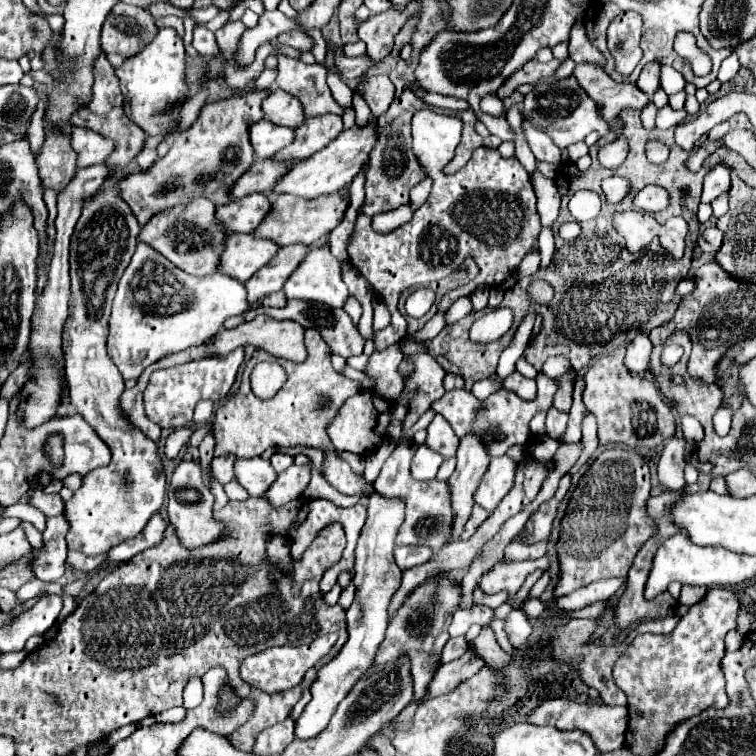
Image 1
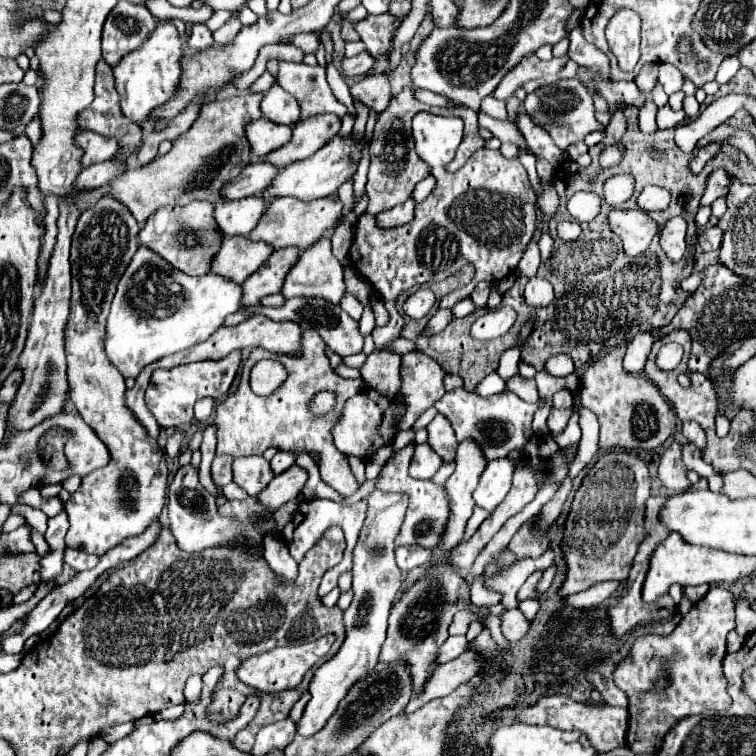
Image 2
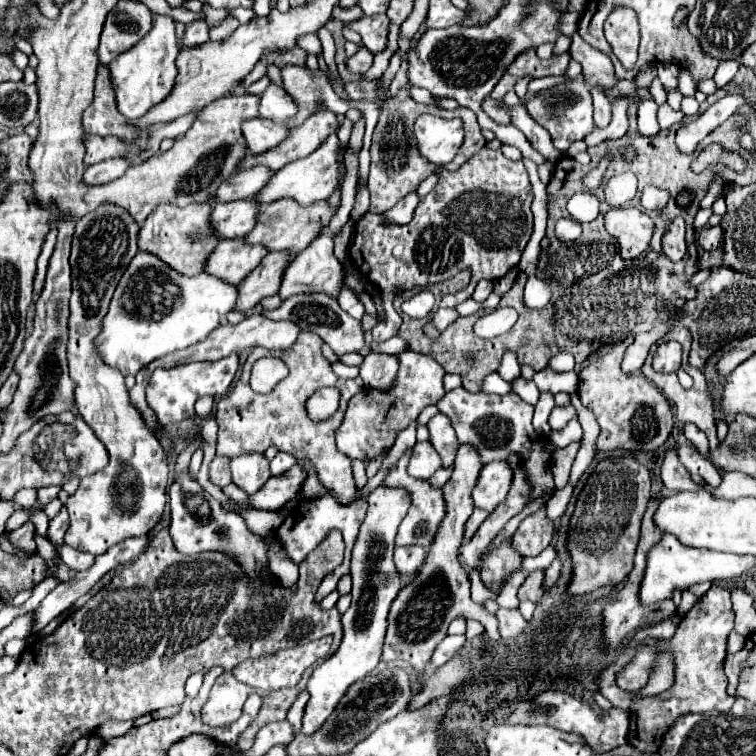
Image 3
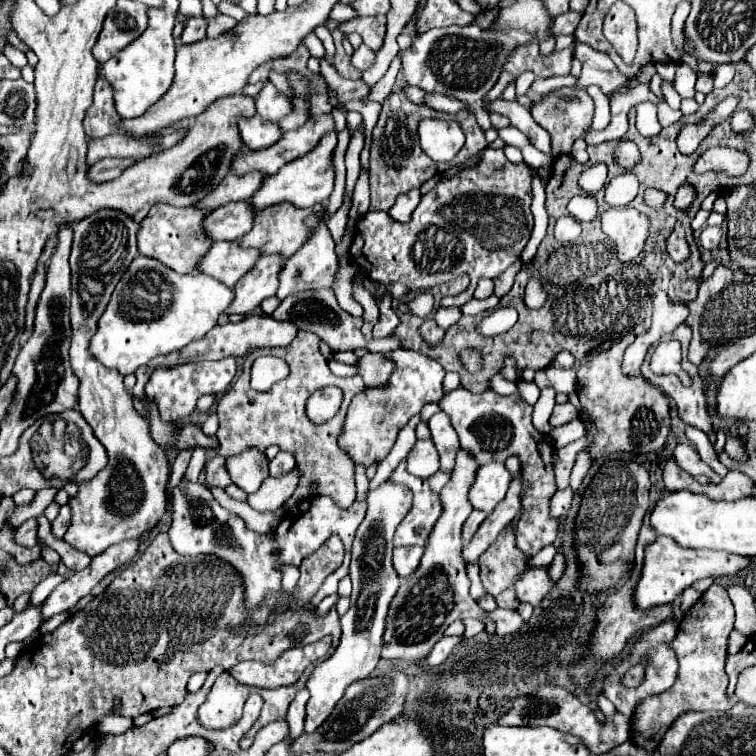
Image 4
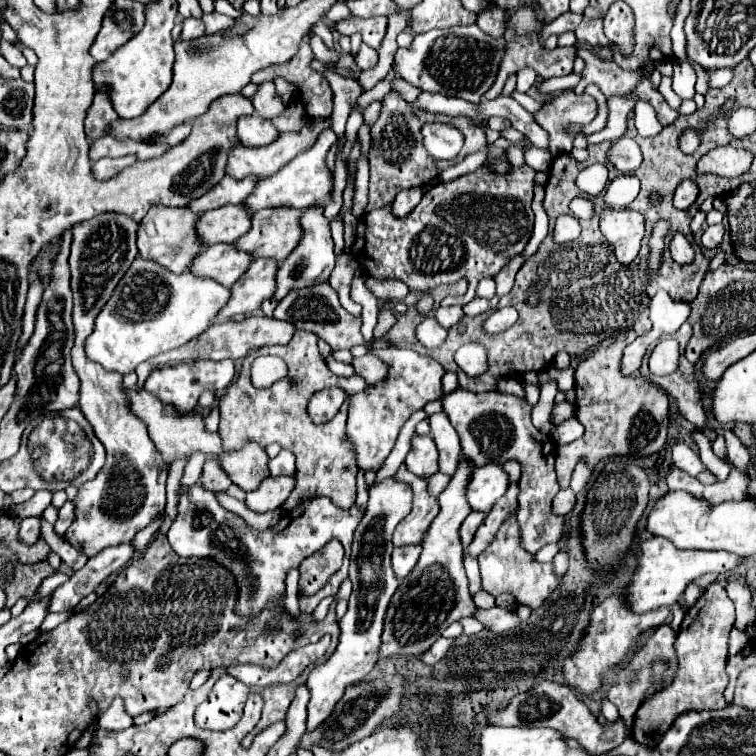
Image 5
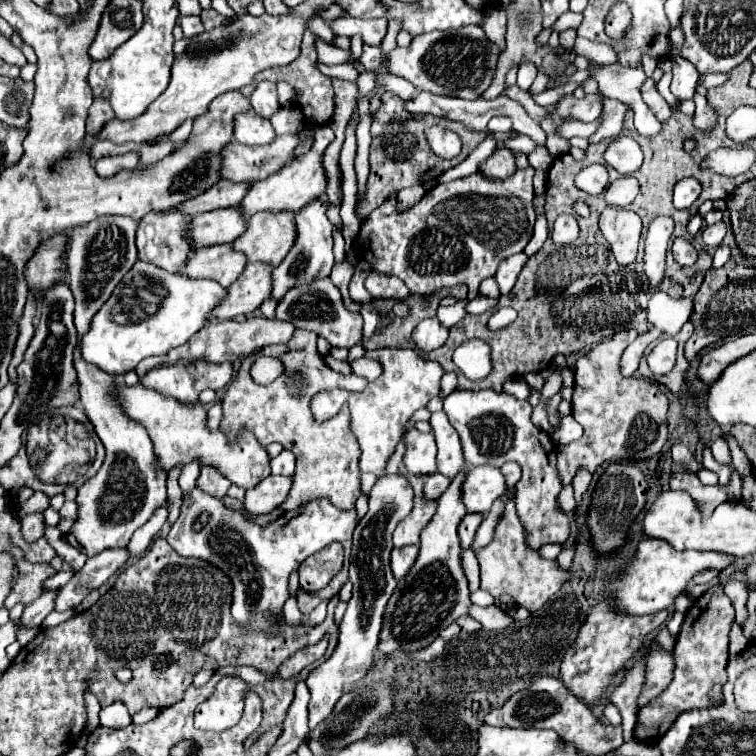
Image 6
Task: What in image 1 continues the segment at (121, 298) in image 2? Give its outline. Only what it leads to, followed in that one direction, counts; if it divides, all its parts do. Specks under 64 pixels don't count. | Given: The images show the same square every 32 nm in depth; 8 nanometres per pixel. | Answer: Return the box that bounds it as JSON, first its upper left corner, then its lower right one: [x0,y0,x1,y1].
[108,242,250,380]

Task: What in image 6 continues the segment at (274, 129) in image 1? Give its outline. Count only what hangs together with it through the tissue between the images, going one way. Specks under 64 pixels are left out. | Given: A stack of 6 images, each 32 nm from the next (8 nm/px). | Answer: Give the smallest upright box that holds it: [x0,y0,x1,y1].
[234,112,276,146]

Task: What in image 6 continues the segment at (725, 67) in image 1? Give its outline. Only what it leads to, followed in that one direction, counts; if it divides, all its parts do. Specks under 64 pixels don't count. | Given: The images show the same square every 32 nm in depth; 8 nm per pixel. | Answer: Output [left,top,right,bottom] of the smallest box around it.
[697,73,729,88]

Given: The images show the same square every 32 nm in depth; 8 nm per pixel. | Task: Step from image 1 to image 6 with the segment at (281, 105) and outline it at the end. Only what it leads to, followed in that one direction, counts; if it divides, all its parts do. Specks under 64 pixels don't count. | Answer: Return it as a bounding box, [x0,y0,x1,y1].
[250,82,282,118]

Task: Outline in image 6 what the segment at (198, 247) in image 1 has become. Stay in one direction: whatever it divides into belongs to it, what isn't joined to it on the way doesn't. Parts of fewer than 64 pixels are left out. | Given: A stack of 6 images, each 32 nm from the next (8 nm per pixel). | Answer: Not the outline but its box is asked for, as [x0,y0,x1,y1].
[136,210,194,274]

